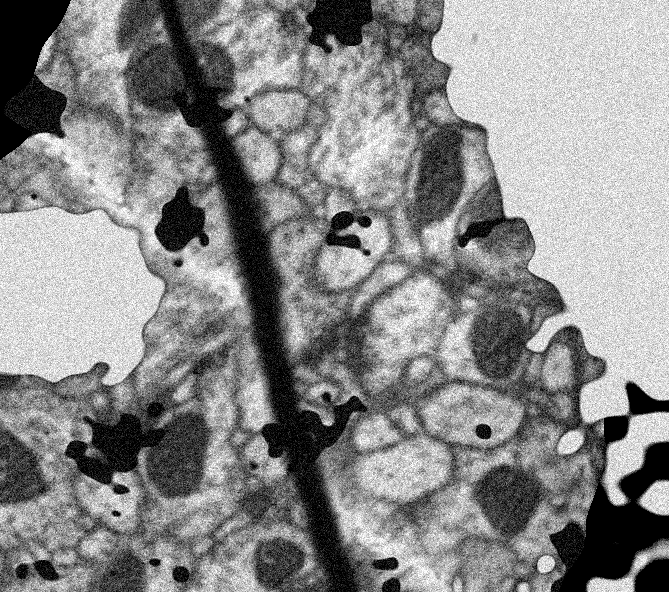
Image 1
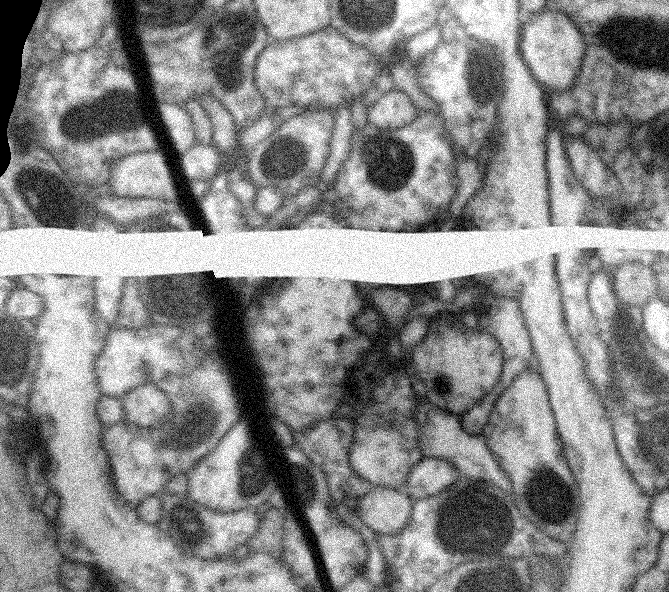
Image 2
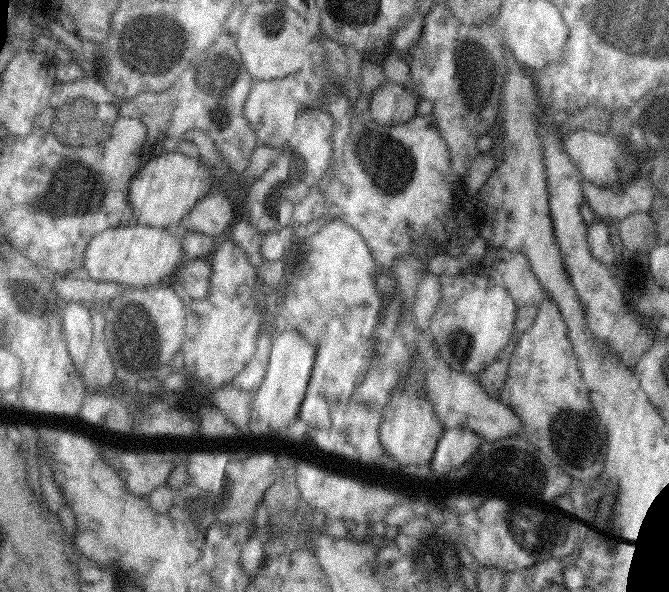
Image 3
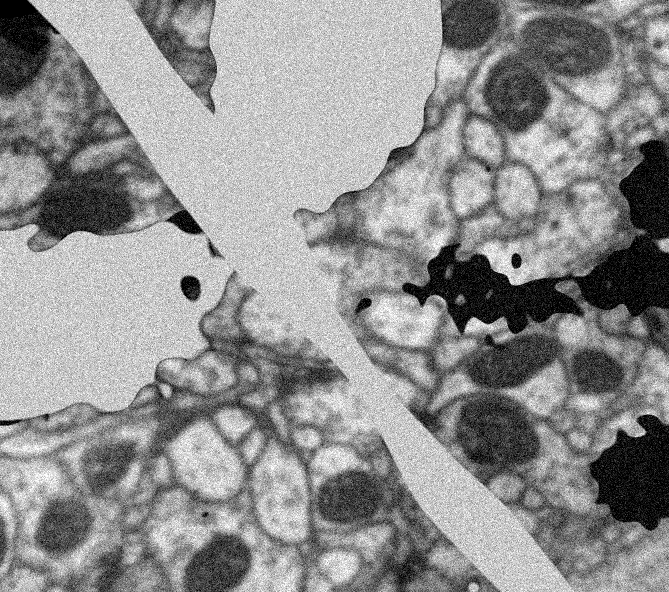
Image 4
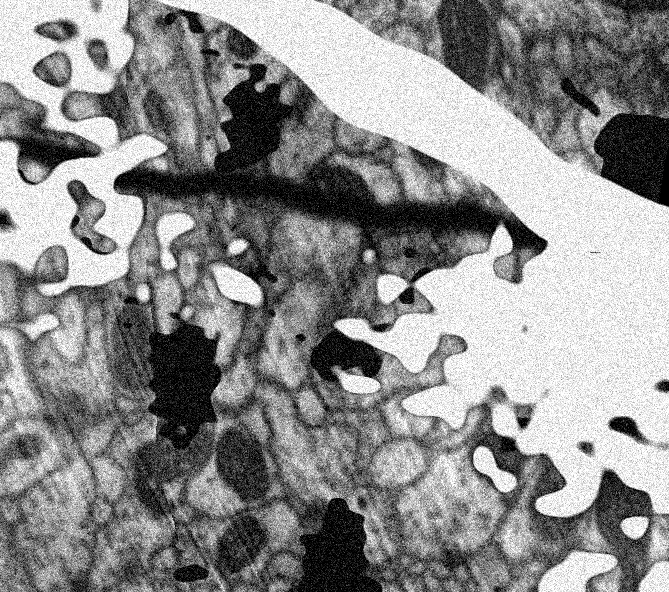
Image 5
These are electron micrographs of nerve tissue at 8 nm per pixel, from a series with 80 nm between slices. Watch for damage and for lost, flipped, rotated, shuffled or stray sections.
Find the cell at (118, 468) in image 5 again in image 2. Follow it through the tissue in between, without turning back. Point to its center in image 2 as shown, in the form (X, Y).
(145, 405)

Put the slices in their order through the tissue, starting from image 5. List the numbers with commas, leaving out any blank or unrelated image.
5, 4, 1, 3, 2

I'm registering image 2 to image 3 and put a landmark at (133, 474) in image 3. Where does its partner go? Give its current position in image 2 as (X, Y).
(125, 476)

